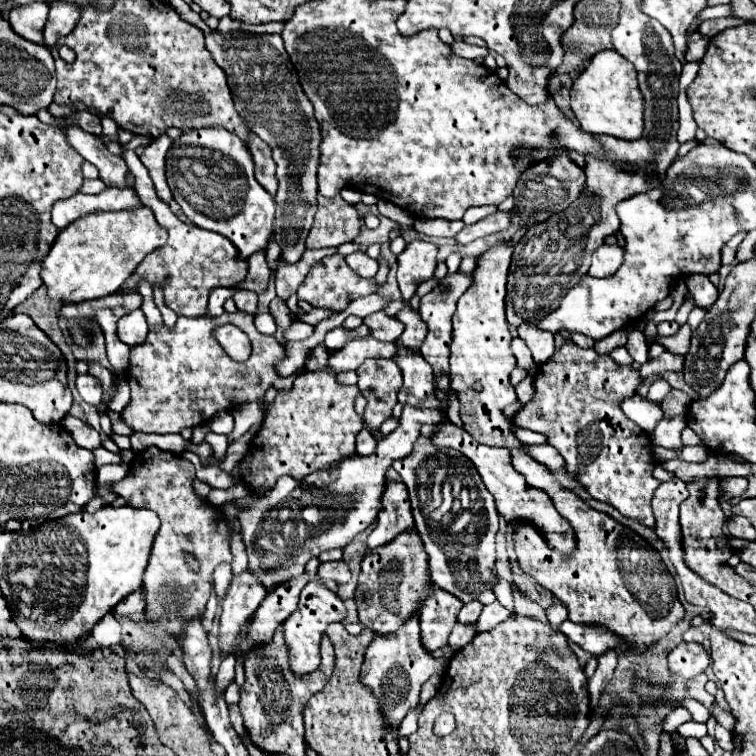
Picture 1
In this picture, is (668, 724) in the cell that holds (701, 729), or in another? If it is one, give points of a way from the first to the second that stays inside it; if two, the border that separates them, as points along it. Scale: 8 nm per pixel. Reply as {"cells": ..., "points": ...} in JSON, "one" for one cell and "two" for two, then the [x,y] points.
{"cells":"two","points":[[675,735],[675,732],[677,731],[677,728],[679,726],[689,721],[692,721],[692,719]]}

